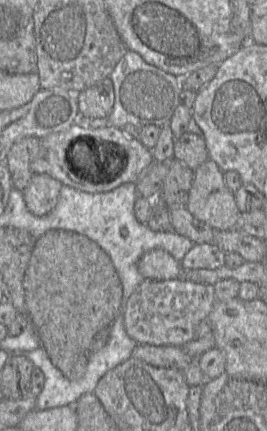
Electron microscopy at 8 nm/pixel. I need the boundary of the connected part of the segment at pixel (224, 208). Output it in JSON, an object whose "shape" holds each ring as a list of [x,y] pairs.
{"shape":[[[208,159],[196,170],[186,209],[215,231],[236,227],[240,211],[233,193],[224,181],[224,172]]]}

